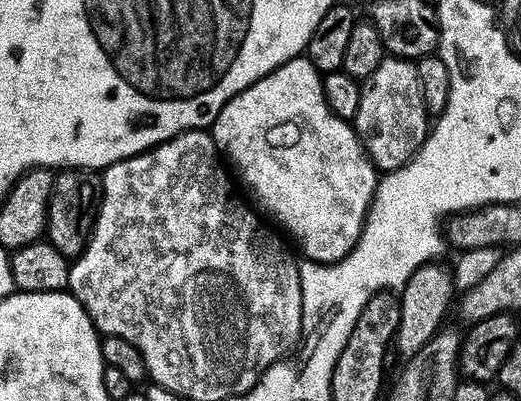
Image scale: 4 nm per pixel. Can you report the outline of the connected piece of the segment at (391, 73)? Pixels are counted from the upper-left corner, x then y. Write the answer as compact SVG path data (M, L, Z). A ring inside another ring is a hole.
M388 56L381 68L365 79L362 88L361 106L357 108L353 125L375 169L390 172L408 166L427 143L429 133L429 115L416 63Z

